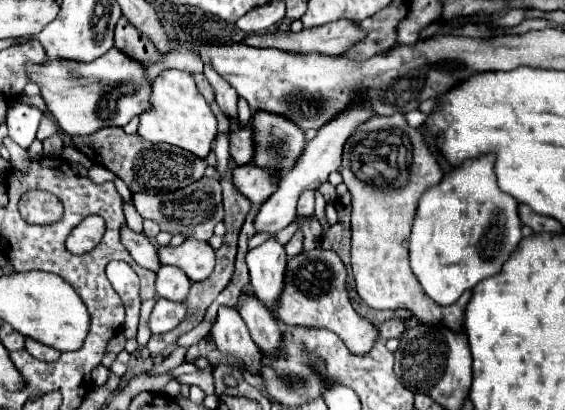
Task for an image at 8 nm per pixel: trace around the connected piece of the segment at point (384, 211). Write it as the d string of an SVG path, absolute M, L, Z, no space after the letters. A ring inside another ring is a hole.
M393 114L393 116L371 116L367 122L363 122L345 142L343 148L343 164L341 164L341 176L343 182L347 184L351 196L353 196L353 214L351 214L351 268L353 268L353 278L355 278L355 290L359 298L375 308L375 310L397 310L397 308L407 308L411 310L423 324L437 324L443 322L449 328L459 328L463 322L465 306L471 298L471 290L463 292L457 302L451 306L439 306L423 294L423 288L415 280L409 268L409 232L411 224L415 218L415 210L419 204L421 194L435 186L441 178L441 166L435 160L433 152L429 150L425 136L419 128L411 128L405 120L403 114ZM363 154L387 154L385 156L385 170L383 170L383 156L381 162L375 162L375 170L363 172L363 166L369 166L371 162L363 162Z

